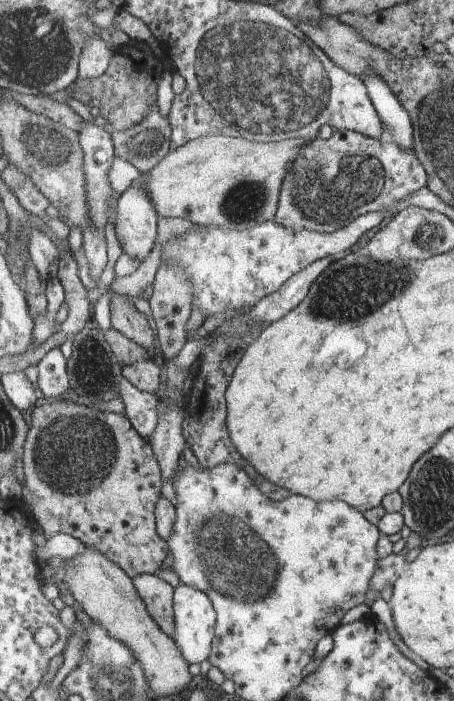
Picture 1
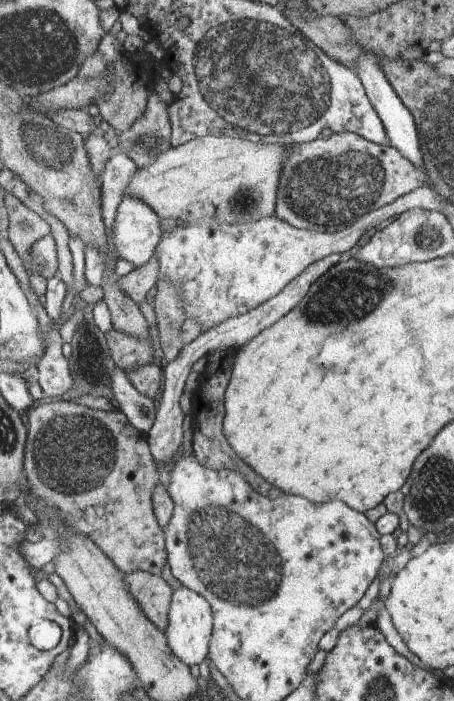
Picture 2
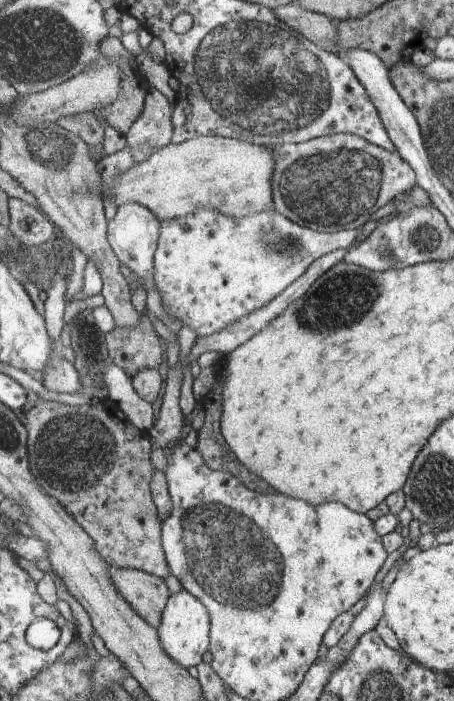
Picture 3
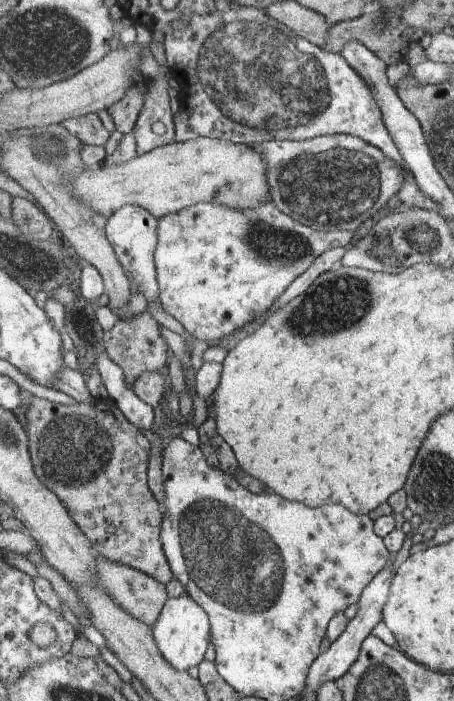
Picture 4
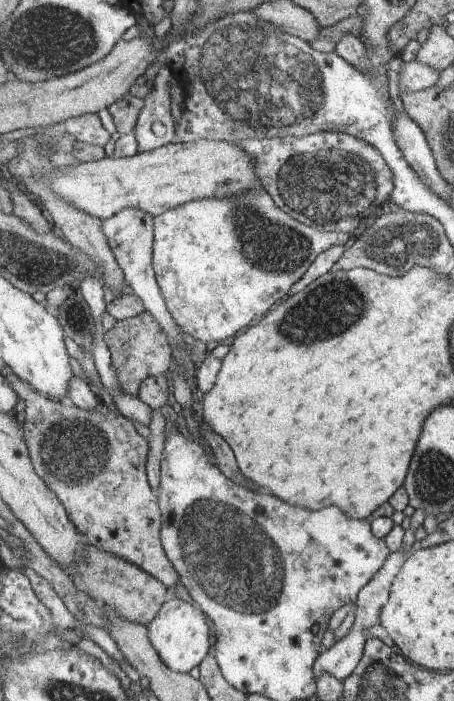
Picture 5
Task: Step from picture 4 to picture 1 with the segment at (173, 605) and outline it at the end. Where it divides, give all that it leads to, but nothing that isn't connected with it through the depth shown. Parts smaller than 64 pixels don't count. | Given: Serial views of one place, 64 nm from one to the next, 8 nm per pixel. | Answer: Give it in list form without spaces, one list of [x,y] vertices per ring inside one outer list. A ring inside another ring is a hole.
[[[181,583],[174,592],[175,636],[173,639],[189,664],[205,662],[213,652],[217,634],[218,610],[207,592],[189,584]]]

